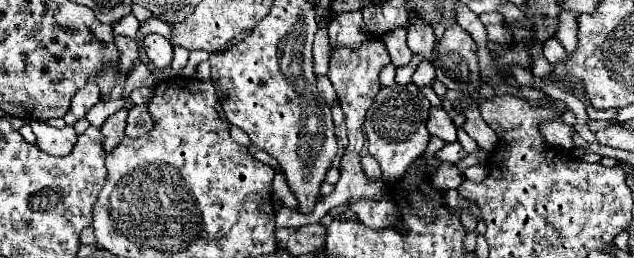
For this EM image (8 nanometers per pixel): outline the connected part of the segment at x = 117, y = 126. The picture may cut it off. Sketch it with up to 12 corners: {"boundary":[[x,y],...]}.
{"boundary":[[119,109],[103,123],[105,153],[125,137],[127,109]]}

